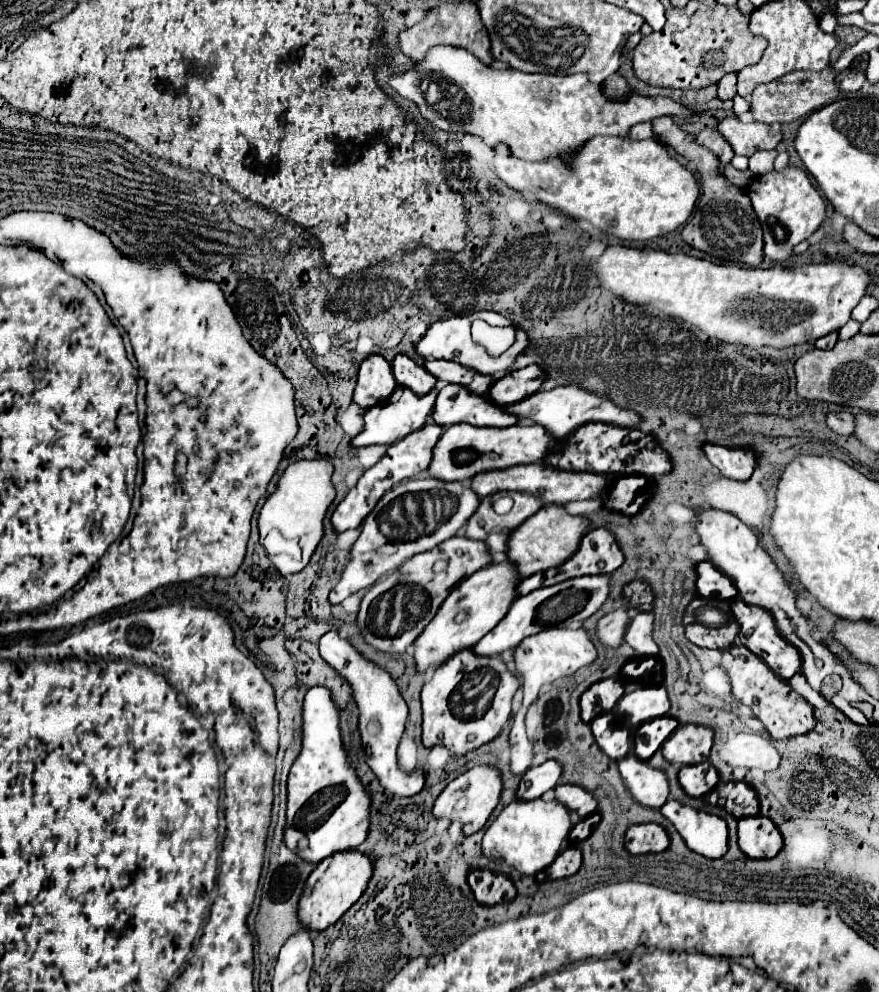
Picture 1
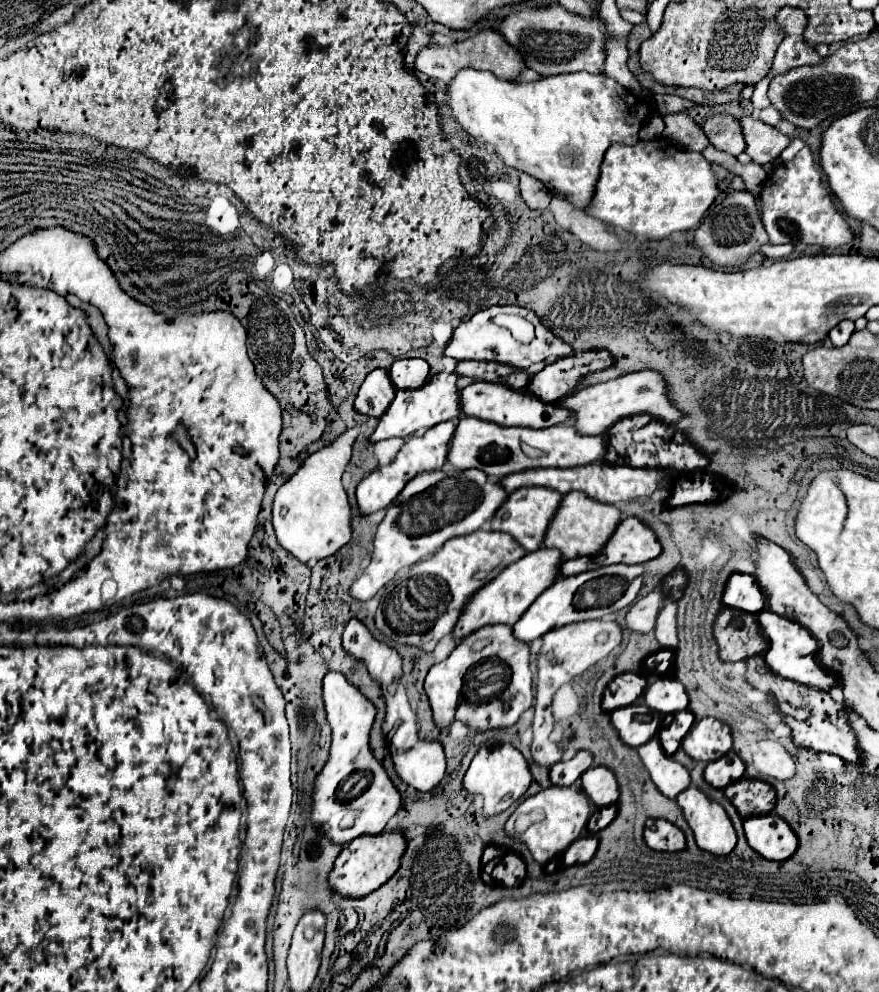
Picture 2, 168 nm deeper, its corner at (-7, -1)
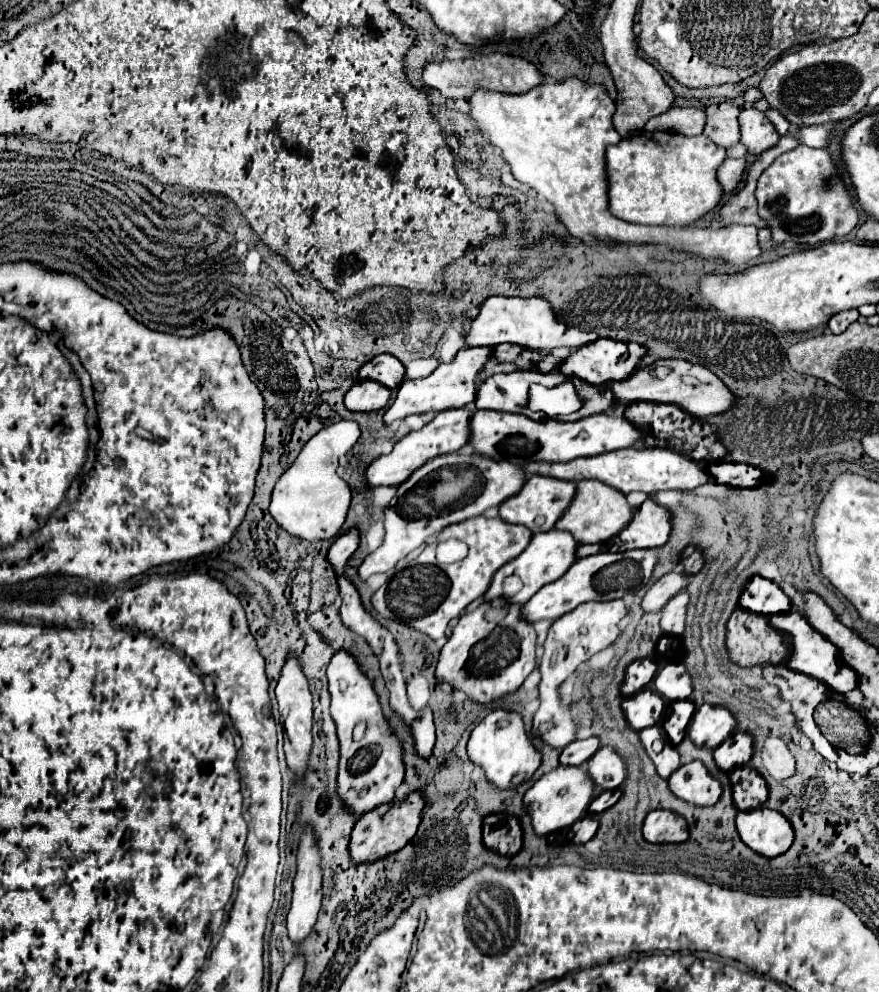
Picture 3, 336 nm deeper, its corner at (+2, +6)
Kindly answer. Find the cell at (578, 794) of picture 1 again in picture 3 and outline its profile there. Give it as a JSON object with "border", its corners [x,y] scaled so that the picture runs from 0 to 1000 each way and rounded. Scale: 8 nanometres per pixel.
{"border":[[[683,753],[669,767],[669,781],[683,795],[701,795],[712,785],[712,771],[694,753]]]}

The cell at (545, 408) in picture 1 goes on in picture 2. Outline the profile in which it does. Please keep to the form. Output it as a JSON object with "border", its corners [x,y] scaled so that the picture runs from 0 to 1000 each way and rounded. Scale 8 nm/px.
{"border":[[[732,373],[732,375],[720,375],[713,379],[706,379],[702,383],[693,385],[681,385],[675,389],[661,391],[661,395],[647,397],[634,407],[641,407],[643,411],[652,413],[654,429],[661,438],[686,438],[691,431],[695,431],[700,425],[722,419],[722,417],[741,417],[743,421],[750,421],[754,425],[770,425],[777,421],[777,415],[766,409],[766,405],[759,399],[759,385],[750,375],[743,373]]]}

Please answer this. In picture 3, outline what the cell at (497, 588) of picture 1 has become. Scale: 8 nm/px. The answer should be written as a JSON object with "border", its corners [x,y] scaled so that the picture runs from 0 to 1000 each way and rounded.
{"border":[[[628,533],[628,535],[623,535],[623,537],[612,537],[612,539],[608,539],[605,545],[603,545],[603,549],[601,549],[587,564],[578,566],[576,570],[571,570],[571,572],[564,576],[564,580],[562,580],[562,584],[560,584],[557,592],[555,592],[555,596],[548,600],[548,604],[551,604],[551,606],[562,606],[562,604],[567,604],[567,602],[571,600],[571,586],[573,586],[573,582],[578,582],[578,580],[585,578],[585,580],[589,580],[589,582],[594,584],[596,592],[594,592],[585,602],[578,602],[576,606],[578,606],[580,610],[596,610],[617,590],[623,590],[623,588],[637,584],[639,578],[646,576],[646,572],[655,566],[655,561],[653,561],[655,551],[658,551],[655,543],[653,543],[648,537],[642,537],[642,535],[635,535],[635,533]]]}

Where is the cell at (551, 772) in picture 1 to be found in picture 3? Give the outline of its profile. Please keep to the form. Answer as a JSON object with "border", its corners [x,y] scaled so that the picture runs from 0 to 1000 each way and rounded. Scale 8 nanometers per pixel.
{"border":[[[671,743],[664,747],[651,747],[637,759],[637,771],[662,771],[667,769],[683,753],[680,743]]]}

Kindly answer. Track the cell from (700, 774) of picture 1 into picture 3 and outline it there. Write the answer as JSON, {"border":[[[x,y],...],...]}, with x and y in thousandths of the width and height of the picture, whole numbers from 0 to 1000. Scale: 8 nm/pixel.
{"border":[[[837,737],[835,743],[828,743],[828,747],[824,747],[812,755],[812,767],[821,777],[840,775],[849,771],[853,763],[856,763],[856,743],[842,737]]]}

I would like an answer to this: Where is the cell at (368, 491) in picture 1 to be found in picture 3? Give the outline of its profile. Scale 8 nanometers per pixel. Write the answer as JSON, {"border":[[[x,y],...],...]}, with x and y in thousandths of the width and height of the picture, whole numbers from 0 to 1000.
{"border":[[[507,412],[496,416],[496,420],[485,426],[478,434],[466,434],[460,443],[455,443],[446,457],[430,461],[428,465],[423,465],[423,469],[416,473],[416,487],[419,491],[430,491],[430,489],[455,489],[457,485],[462,485],[471,473],[480,471],[485,465],[498,461],[498,459],[507,459],[507,457],[516,457],[523,451],[530,449],[532,443],[532,420],[537,416],[532,412]]]}

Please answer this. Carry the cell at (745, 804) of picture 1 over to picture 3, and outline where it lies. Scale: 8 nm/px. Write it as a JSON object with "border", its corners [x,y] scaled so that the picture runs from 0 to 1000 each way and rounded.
{"border":[[[842,773],[833,777],[828,783],[833,787],[833,803],[840,816],[862,816],[874,805],[871,787],[858,775]]]}

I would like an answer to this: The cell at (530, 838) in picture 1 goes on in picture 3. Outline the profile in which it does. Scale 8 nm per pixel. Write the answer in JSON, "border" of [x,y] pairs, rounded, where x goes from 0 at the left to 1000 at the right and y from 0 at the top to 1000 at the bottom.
{"border":[[[637,771],[630,777],[617,781],[596,801],[596,809],[610,809],[610,816],[603,820],[608,840],[619,844],[628,838],[648,834],[653,828],[658,828],[667,820],[673,807],[673,801],[676,801],[676,789],[669,783],[667,771],[658,771],[658,773]]]}

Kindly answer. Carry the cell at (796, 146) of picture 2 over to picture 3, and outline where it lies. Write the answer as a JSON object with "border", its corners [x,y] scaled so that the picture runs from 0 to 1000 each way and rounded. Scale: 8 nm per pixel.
{"border":[[[933,126],[933,128],[908,128],[903,132],[896,132],[899,138],[908,140],[910,144],[917,144],[922,148],[940,148],[944,138],[947,126]]]}

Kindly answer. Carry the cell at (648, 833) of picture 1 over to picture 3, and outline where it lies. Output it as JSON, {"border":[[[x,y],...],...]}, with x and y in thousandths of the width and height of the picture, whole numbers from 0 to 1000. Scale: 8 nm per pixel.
{"border":[[[749,816],[735,822],[730,840],[739,850],[776,850],[783,846],[783,832],[774,822]]]}

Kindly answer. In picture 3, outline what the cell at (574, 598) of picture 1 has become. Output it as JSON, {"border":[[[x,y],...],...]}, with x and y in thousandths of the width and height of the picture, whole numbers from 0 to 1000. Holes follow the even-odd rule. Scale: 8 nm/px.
{"border":[[[724,553],[710,557],[680,557],[664,564],[658,564],[635,586],[619,590],[601,608],[594,610],[594,624],[610,628],[617,624],[635,624],[662,608],[669,606],[699,606],[710,602],[724,592],[724,596],[737,588],[742,574],[746,570],[746,553]],[[683,582],[683,596],[680,592]]]}

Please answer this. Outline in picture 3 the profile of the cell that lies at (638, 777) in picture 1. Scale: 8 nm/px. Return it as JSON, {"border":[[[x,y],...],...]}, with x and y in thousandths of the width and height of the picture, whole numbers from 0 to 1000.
{"border":[[[742,731],[728,737],[728,747],[753,785],[760,785],[774,773],[774,761],[769,759],[769,753],[760,747],[760,743],[755,743],[751,731]]]}

